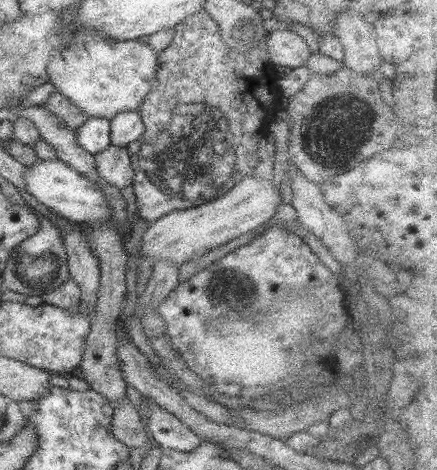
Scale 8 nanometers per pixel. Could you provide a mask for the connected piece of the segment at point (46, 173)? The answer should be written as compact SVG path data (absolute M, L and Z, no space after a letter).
M59 159L35 161L25 169L25 175L22 176L22 182L37 202L59 217L71 223L83 224L112 224L111 210L105 204L105 196L101 189L92 181L86 180L75 172L69 165L61 162Z

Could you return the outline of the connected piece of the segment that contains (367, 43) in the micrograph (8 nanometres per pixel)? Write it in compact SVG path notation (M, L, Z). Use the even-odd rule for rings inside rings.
M339 12L333 18L332 35L343 48L345 67L365 74L376 71L384 62L376 43L373 26L356 12Z

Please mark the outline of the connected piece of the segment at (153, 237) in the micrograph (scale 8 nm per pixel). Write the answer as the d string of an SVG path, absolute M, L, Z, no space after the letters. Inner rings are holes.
M253 174L243 178L243 180L233 185L224 196L219 196L216 200L209 201L198 207L186 208L183 210L174 210L151 223L148 223L140 237L139 252L141 255L137 264L142 258L148 257L153 266L155 261L165 261L183 264L187 261L193 261L204 255L219 244L225 244L233 238L237 238L256 226L267 222L277 208L277 202L280 202L280 193L278 186L272 185L269 179L257 179Z

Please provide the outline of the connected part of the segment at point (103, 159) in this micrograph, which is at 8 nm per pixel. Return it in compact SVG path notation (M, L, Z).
M110 144L105 150L93 154L93 161L99 177L110 186L121 190L132 184L133 169L125 147Z

